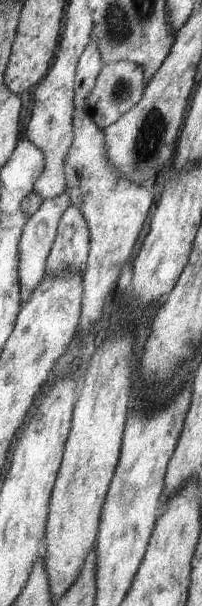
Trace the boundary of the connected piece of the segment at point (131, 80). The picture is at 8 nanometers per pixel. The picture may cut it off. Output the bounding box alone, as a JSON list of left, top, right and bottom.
[85,60,146,130]

